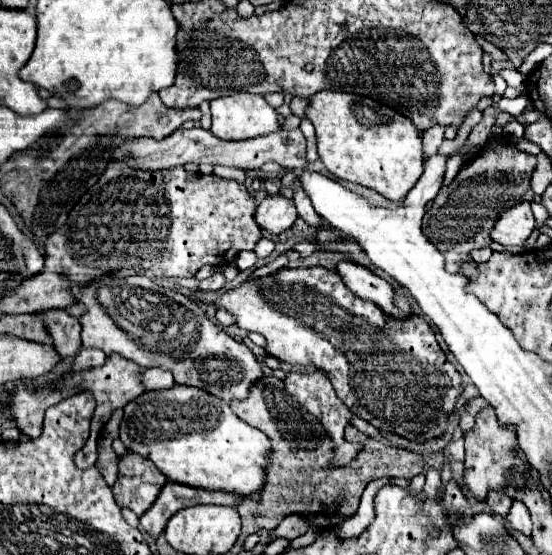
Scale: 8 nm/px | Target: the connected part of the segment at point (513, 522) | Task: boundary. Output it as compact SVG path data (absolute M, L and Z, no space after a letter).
M513 501L513 507L511 507L509 515L507 515L507 521L509 521L509 525L511 525L513 529L517 529L517 531L521 531L523 535L531 537L531 517L529 517L527 507L523 507L523 503Z

